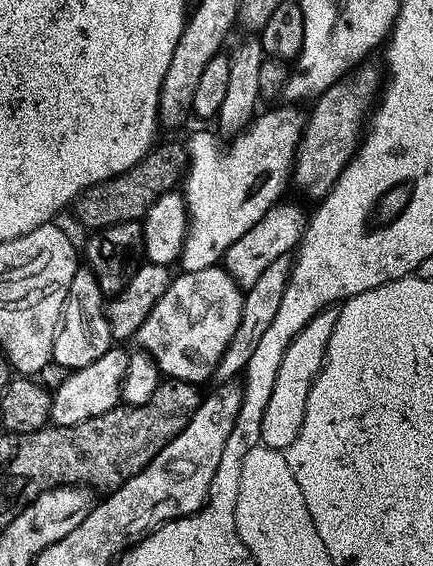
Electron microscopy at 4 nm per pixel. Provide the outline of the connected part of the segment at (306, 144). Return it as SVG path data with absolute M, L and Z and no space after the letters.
M369 65L358 66L348 77L339 80L335 85L331 85L331 89L317 96L312 104L313 112L308 112L305 130L301 132L301 144L297 146L291 179L295 187L297 183L298 189L306 191L313 201L324 199L332 191L333 183L353 160L362 142L367 116L383 83L380 70L377 72L375 68L365 66Z

